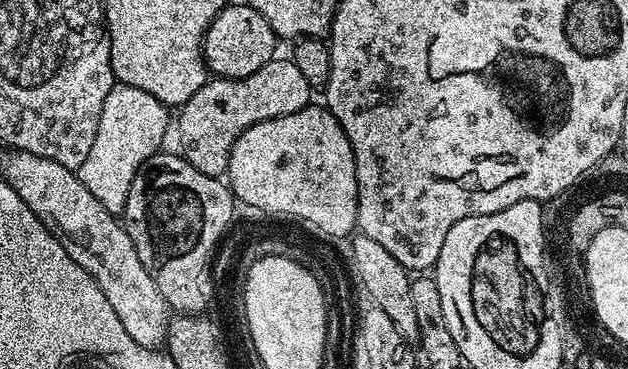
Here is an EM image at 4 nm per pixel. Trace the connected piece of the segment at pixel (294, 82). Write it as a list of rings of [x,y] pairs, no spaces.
[[[281,58],[269,60],[264,66],[260,66],[260,70],[256,70],[256,74],[248,74],[248,78],[236,78],[235,80],[207,79],[206,84],[200,86],[200,90],[196,90],[196,94],[192,94],[192,98],[188,98],[186,104],[181,105],[179,112],[182,113],[178,116],[178,140],[182,143],[181,155],[186,157],[189,164],[196,166],[196,170],[200,170],[200,174],[208,174],[219,178],[225,177],[228,158],[232,154],[232,146],[236,142],[236,138],[240,138],[240,134],[244,134],[244,130],[248,130],[248,126],[256,126],[256,122],[264,122],[268,118],[280,118],[284,114],[296,114],[296,110],[307,107],[311,103],[310,95],[312,95],[310,83],[304,79],[304,74],[300,74],[299,68],[295,66],[293,59],[290,58],[286,58],[286,60],[281,60]]]

